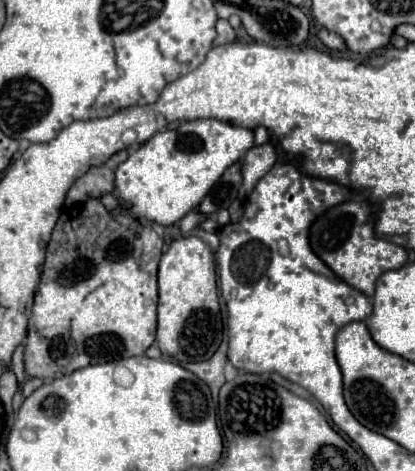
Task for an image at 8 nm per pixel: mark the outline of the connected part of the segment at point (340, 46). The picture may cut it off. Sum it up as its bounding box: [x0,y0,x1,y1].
[317,28,345,50]

